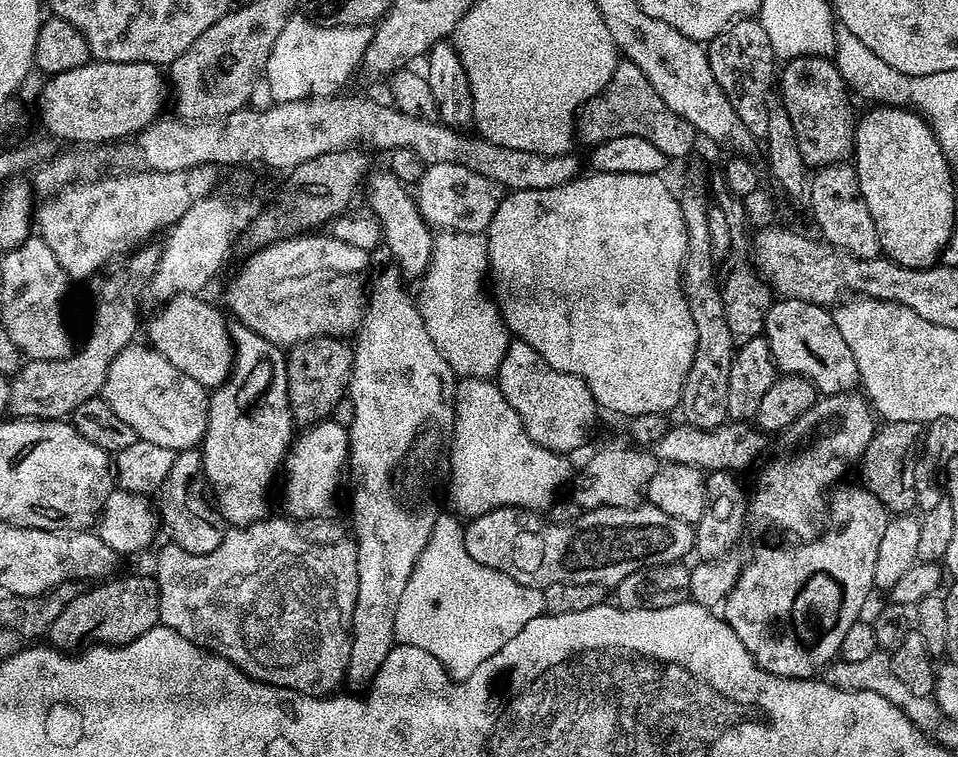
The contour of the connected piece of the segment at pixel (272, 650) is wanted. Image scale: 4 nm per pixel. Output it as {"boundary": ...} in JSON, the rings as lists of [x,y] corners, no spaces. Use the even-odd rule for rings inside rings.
{"boundary":[[[275,514],[263,520],[247,524],[245,528],[229,527],[222,538],[222,546],[218,550],[210,550],[210,554],[195,556],[182,546],[171,542],[156,556],[154,575],[158,582],[160,595],[160,624],[165,628],[182,634],[182,638],[193,640],[200,648],[214,652],[217,656],[224,656],[238,670],[242,670],[251,680],[261,680],[264,684],[273,684],[279,688],[289,688],[307,696],[323,696],[337,691],[336,688],[346,680],[346,653],[352,646],[352,611],[356,605],[356,546],[351,539],[345,538],[337,544],[311,544],[296,534],[296,524],[291,519],[279,520]],[[324,604],[332,612],[324,612]]]}

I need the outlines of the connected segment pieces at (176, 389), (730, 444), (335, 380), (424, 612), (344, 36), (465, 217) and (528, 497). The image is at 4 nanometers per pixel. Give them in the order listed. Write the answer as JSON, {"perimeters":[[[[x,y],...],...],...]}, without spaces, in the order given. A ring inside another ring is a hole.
{"perimeters":[[[[144,342],[126,345],[122,354],[110,362],[102,393],[110,410],[128,423],[139,439],[176,453],[203,445],[208,429],[208,397],[209,393],[194,378],[182,374],[170,358]]],[[[687,422],[679,423],[680,424],[673,423],[666,430],[666,434],[662,434],[662,438],[658,438],[658,442],[651,445],[650,451],[652,455],[656,457],[657,461],[665,464],[685,464],[686,466],[694,466],[695,468],[703,470],[705,473],[735,472],[740,474],[743,473],[743,468],[750,467],[756,459],[759,461],[761,457],[765,455],[765,433],[761,431],[761,429],[753,426],[751,423],[725,422],[716,428],[695,428],[693,424]]],[[[315,336],[287,349],[288,401],[296,404],[296,424],[301,420],[312,422],[312,416],[331,417],[335,404],[346,396],[348,384],[352,381],[354,351],[353,345],[346,341],[339,336]],[[308,404],[312,404],[312,408],[308,408]]],[[[442,514],[436,519],[430,542],[422,550],[406,590],[402,590],[398,614],[394,614],[397,641],[434,654],[454,680],[470,678],[526,622],[545,615],[543,591],[522,586],[514,578],[476,562],[464,545],[464,529],[455,515]]],[[[294,14],[287,20],[282,33],[274,42],[274,49],[267,60],[265,78],[270,84],[277,103],[309,99],[313,96],[337,95],[364,59],[373,29],[358,27],[326,27],[303,14]]],[[[454,162],[427,165],[416,187],[420,215],[431,227],[449,232],[487,233],[494,210],[498,210],[506,195],[498,182],[482,178],[482,174],[474,174],[474,170],[466,170],[466,166],[458,166]]],[[[463,377],[457,383],[456,421],[450,449],[450,471],[446,481],[446,500],[447,503],[448,500],[452,503],[451,511],[457,517],[481,516],[499,508],[547,510],[563,493],[560,491],[563,488],[565,491],[566,485],[573,479],[574,468],[568,465],[568,460],[567,455],[538,446],[538,442],[526,434],[526,426],[522,426],[518,410],[506,402],[506,394],[502,394],[495,379]]]]}

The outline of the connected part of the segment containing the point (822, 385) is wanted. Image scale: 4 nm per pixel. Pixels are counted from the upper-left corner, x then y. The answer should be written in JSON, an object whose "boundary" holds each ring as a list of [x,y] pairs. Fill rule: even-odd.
{"boundary":[[[777,299],[766,314],[762,333],[772,351],[772,360],[781,373],[806,378],[815,386],[817,393],[833,396],[839,392],[851,392],[860,384],[858,362],[854,362],[854,354],[850,354],[850,346],[846,346],[842,333],[838,331],[836,317],[823,304],[802,302],[801,300]]]}

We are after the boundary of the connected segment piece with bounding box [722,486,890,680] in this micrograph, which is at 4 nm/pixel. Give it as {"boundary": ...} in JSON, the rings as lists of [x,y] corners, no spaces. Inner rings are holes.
{"boundary":[[[840,486],[831,493],[830,503],[828,505],[828,514],[826,517],[826,527],[821,531],[820,535],[809,539],[807,542],[796,542],[793,548],[760,548],[740,569],[740,577],[734,582],[734,586],[730,589],[724,598],[722,605],[722,615],[724,620],[734,630],[734,634],[738,634],[738,638],[742,638],[742,646],[746,646],[746,650],[756,660],[756,665],[765,668],[770,674],[775,676],[785,676],[791,680],[807,680],[816,678],[827,669],[828,665],[833,663],[840,655],[840,647],[842,646],[842,638],[849,632],[850,626],[854,626],[854,622],[861,619],[864,603],[868,600],[868,595],[874,592],[874,561],[878,558],[878,542],[882,542],[882,534],[886,530],[890,513],[882,502],[878,502],[878,498],[874,498],[874,494],[870,494],[870,490],[863,486],[857,488],[844,488]]]}

